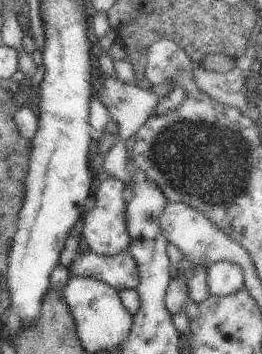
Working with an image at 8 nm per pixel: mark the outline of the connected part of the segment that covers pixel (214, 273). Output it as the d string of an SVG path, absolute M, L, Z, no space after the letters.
M219 260L208 269L208 290L211 296L223 298L246 289L243 268L229 260Z

